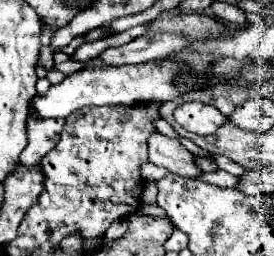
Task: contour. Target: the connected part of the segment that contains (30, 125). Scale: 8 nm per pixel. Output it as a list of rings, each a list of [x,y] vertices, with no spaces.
[[[29,110],[29,118],[27,118],[27,146],[21,152],[21,162],[25,162],[27,166],[33,166],[33,162],[41,162],[41,158],[57,144],[59,134],[65,126],[65,118],[49,118],[43,120],[39,116],[35,116],[35,110]]]

